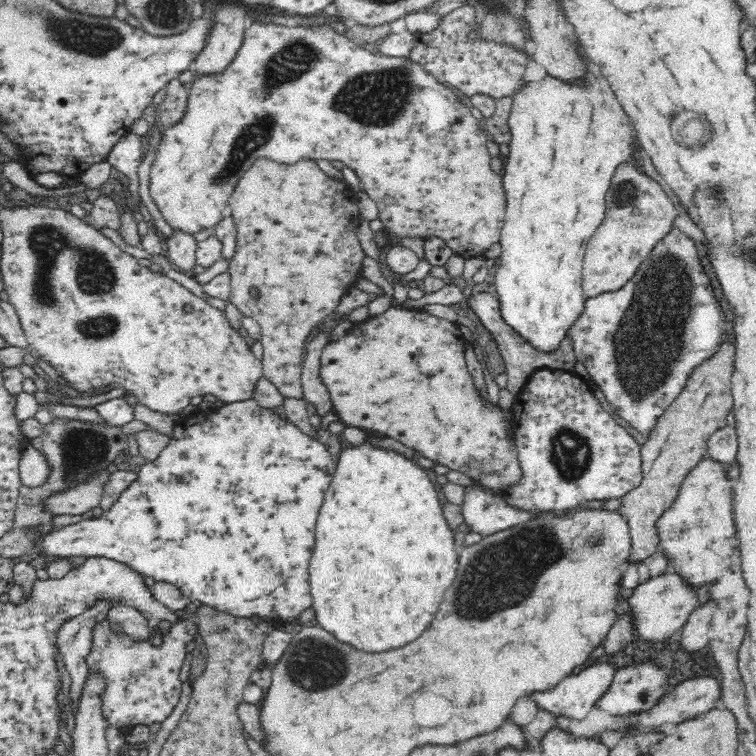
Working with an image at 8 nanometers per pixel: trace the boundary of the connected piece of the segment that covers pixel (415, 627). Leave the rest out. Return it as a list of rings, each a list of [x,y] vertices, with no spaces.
[[[367,440],[357,446],[348,446],[340,452],[335,464],[330,488],[326,490],[320,516],[318,516],[318,528],[316,528],[316,552],[312,556],[312,564],[309,566],[309,583],[313,598],[313,608],[316,610],[318,626],[332,632],[343,642],[352,642],[358,648],[368,648],[372,652],[384,650],[384,648],[396,648],[400,644],[406,644],[408,640],[414,640],[428,624],[434,620],[434,614],[438,612],[444,592],[452,586],[456,572],[458,572],[458,558],[460,549],[454,538],[455,531],[448,524],[444,504],[440,500],[440,492],[434,486],[428,472],[424,470],[415,458],[408,458],[398,450],[388,450],[384,446],[372,444]]]

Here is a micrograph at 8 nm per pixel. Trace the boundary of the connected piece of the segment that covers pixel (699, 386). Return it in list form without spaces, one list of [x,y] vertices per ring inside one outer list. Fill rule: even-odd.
[[[726,342],[721,344],[714,360],[708,360],[704,366],[696,368],[671,406],[660,416],[654,432],[640,446],[640,484],[621,498],[615,510],[615,515],[627,524],[631,542],[623,568],[646,563],[660,550],[658,520],[674,504],[686,473],[708,457],[709,436],[717,428],[726,425],[726,416],[731,412],[733,403],[732,354],[732,345]]]

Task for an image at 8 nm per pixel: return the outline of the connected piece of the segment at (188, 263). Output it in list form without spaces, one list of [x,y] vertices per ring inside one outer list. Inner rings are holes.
[[[171,227],[171,233],[166,235],[164,244],[166,245],[165,254],[171,264],[191,275],[191,270],[196,266],[195,252],[198,246],[194,233]]]

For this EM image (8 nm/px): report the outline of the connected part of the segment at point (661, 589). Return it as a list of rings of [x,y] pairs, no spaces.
[[[668,570],[651,576],[636,586],[628,602],[637,615],[638,635],[649,642],[670,638],[686,625],[690,614],[700,605],[698,588],[692,582],[688,582],[682,573]]]

